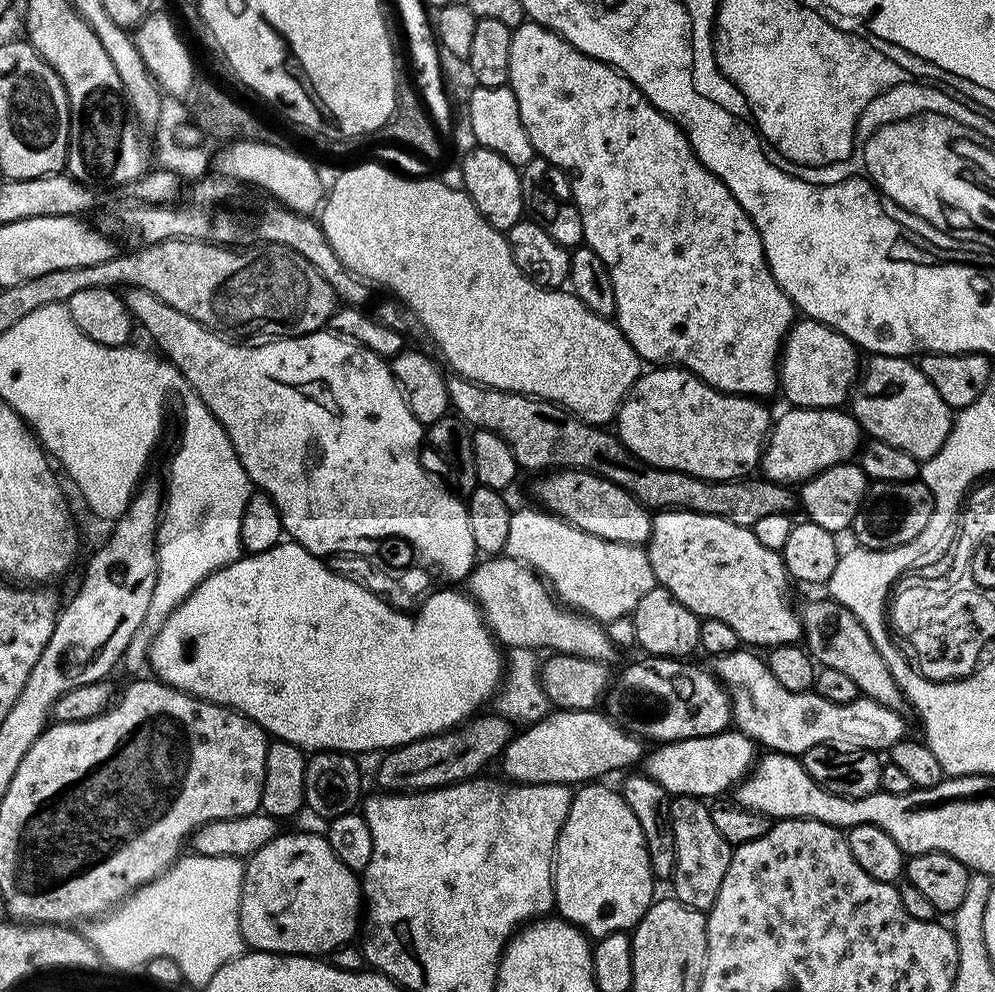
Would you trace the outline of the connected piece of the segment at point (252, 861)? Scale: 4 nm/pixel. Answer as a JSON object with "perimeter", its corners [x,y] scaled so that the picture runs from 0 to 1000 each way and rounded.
{"perimeter":[[[289,839],[286,841],[278,841],[271,849],[267,849],[267,853],[263,853],[263,857],[256,859],[254,863],[248,864],[245,871],[245,892],[241,898],[241,941],[245,947],[246,953],[250,957],[258,960],[278,960],[281,964],[312,964],[315,966],[326,966],[333,962],[337,956],[342,956],[345,952],[355,951],[356,945],[359,943],[360,936],[364,931],[364,891],[360,886],[359,880],[354,879],[348,873],[344,873],[344,869],[340,865],[340,861],[336,861],[336,857],[332,857],[329,846],[325,842],[317,843],[314,839]]]}

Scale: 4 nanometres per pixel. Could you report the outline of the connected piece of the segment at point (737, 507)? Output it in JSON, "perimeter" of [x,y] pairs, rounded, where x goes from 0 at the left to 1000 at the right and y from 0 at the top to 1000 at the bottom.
{"perimeter":[[[454,377],[450,379],[450,405],[453,414],[467,427],[478,433],[487,431],[501,438],[501,442],[505,442],[505,446],[513,450],[520,469],[524,473],[532,472],[533,475],[539,476],[538,478],[568,472],[582,472],[584,476],[595,476],[598,480],[617,486],[652,514],[705,516],[722,522],[730,522],[742,530],[755,533],[765,522],[770,522],[774,518],[796,518],[802,512],[801,493],[791,487],[769,482],[703,484],[702,481],[688,476],[653,470],[641,463],[633,454],[629,454],[623,441],[612,434],[610,430],[590,427],[589,424],[582,423],[580,419],[568,415],[566,411],[554,407],[552,403],[541,403],[538,399],[524,399],[522,395],[504,395],[501,391],[488,391],[485,387],[478,387],[475,383],[468,383],[465,379]]]}

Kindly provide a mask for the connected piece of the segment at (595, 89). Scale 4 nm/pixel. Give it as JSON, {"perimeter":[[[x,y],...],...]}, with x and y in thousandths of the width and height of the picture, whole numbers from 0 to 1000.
{"perimeter":[[[528,22],[515,29],[515,37],[513,38],[513,79],[510,88],[514,89],[517,99],[521,99],[521,115],[525,115],[525,127],[529,127],[529,135],[535,144],[535,152],[538,156],[550,161],[556,170],[564,169],[569,176],[575,180],[575,195],[573,201],[578,206],[581,216],[585,220],[585,232],[587,233],[587,246],[597,252],[597,256],[601,256],[601,260],[605,260],[605,264],[609,264],[609,272],[613,272],[613,284],[617,284],[617,304],[619,305],[618,326],[623,332],[623,336],[633,345],[633,349],[643,359],[644,364],[654,366],[659,369],[682,369],[690,371],[696,375],[703,383],[709,383],[715,391],[720,391],[724,395],[731,395],[738,399],[755,399],[757,401],[772,401],[776,394],[780,395],[782,391],[782,368],[784,365],[785,350],[788,346],[789,339],[792,338],[793,332],[798,326],[798,307],[796,302],[782,288],[782,284],[778,280],[778,276],[772,267],[772,261],[768,255],[766,248],[766,240],[762,236],[762,232],[758,228],[758,224],[750,216],[750,212],[746,212],[746,208],[742,208],[742,200],[738,200],[738,196],[734,196],[732,189],[727,185],[720,176],[714,171],[710,171],[710,167],[706,167],[706,163],[697,155],[697,151],[693,147],[690,135],[682,129],[677,122],[669,115],[665,115],[660,109],[654,105],[648,97],[643,94],[641,87],[637,87],[632,83],[624,73],[620,73],[614,65],[607,65],[604,60],[593,58],[589,54],[585,54],[573,42],[569,42],[560,32],[554,32],[552,28],[546,28],[538,22]]]}

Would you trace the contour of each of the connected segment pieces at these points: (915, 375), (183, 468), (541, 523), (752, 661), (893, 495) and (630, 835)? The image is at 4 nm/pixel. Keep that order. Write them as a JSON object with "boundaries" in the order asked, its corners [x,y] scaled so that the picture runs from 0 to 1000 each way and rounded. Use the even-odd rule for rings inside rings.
{"boundaries":[[[[879,357],[871,360],[866,374],[854,396],[854,418],[864,426],[869,436],[876,439],[877,445],[885,444],[911,458],[918,460],[922,466],[935,463],[951,446],[957,432],[959,422],[958,412],[947,405],[947,397],[939,393],[935,381],[927,377],[924,366],[904,359],[882,359]]],[[[189,397],[185,403],[185,420],[181,423],[181,453],[173,460],[173,469],[169,472],[169,488],[167,484],[167,499],[163,512],[163,519],[161,521],[161,532],[157,535],[157,561],[159,563],[159,583],[155,591],[155,603],[151,615],[147,615],[147,623],[145,624],[145,631],[143,634],[146,642],[152,643],[156,641],[157,636],[163,631],[163,627],[173,616],[176,615],[180,609],[196,595],[202,587],[209,582],[212,577],[223,575],[227,570],[233,569],[241,564],[243,553],[241,550],[241,535],[243,534],[243,514],[247,514],[247,506],[250,500],[255,495],[254,489],[249,483],[247,474],[243,470],[243,466],[237,461],[235,450],[231,446],[231,442],[227,438],[227,433],[219,425],[219,421],[215,421],[212,413],[205,408],[196,397]]],[[[534,511],[523,514],[521,512],[516,515],[507,556],[515,565],[530,569],[532,573],[541,578],[552,588],[559,603],[565,609],[584,616],[596,625],[610,629],[621,622],[632,620],[639,613],[642,604],[660,590],[651,557],[646,551],[603,543],[599,539],[581,534],[580,531],[571,528],[554,516]]],[[[745,651],[738,657],[719,662],[714,673],[720,684],[732,697],[739,733],[758,748],[762,748],[765,755],[773,758],[791,758],[793,762],[804,764],[810,756],[827,750],[845,752],[850,756],[887,758],[886,756],[891,757],[903,747],[910,745],[911,730],[902,715],[888,713],[872,703],[864,703],[858,708],[846,710],[831,707],[819,696],[795,698],[790,696],[790,692],[783,690],[778,679],[774,679],[771,668],[765,662],[763,665],[756,657],[759,656]]],[[[922,482],[911,486],[886,486],[877,484],[872,489],[872,497],[862,510],[862,518],[856,523],[855,539],[860,539],[859,547],[874,554],[894,554],[919,546],[939,518],[937,495],[928,484]]],[[[592,788],[580,793],[569,829],[559,846],[555,885],[558,918],[595,946],[611,944],[615,940],[631,940],[639,934],[655,912],[655,891],[655,867],[649,857],[645,833],[641,833],[641,825],[637,825],[637,817],[633,817],[618,793],[610,794],[607,788]]]]}

